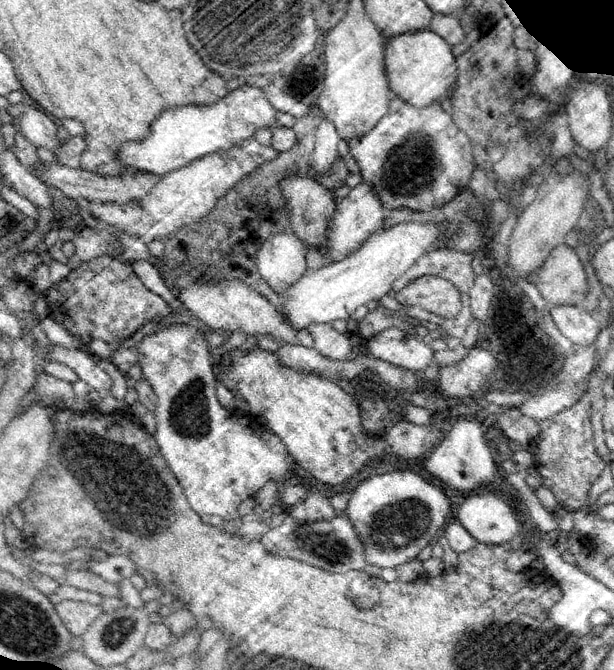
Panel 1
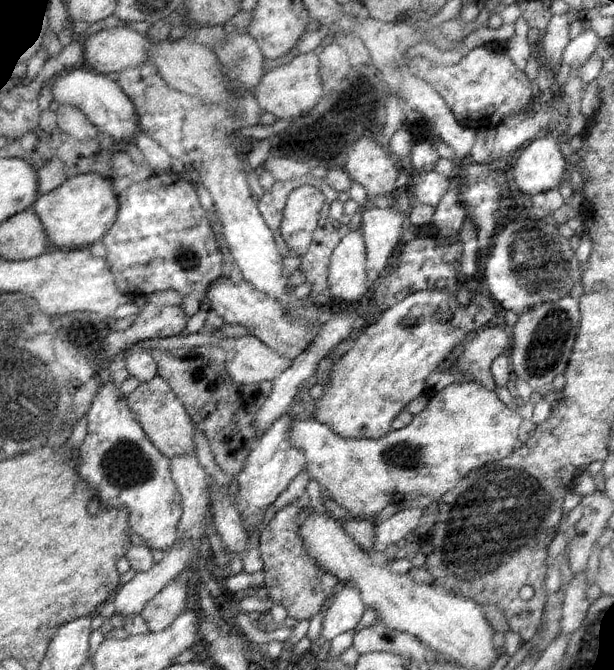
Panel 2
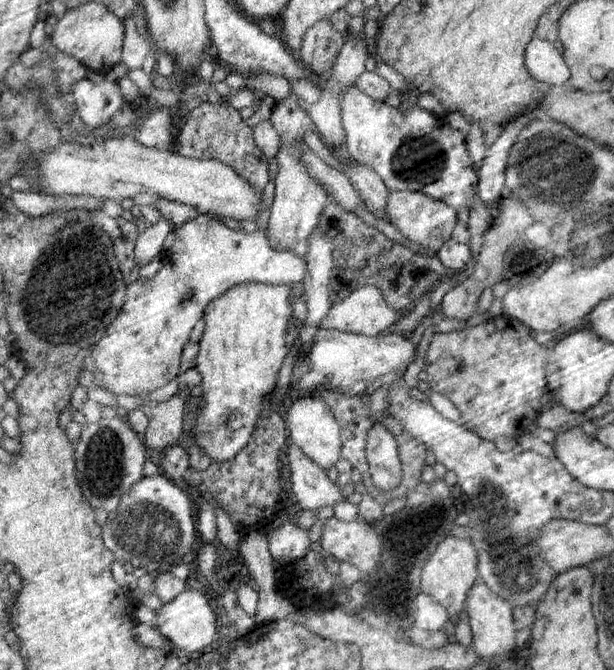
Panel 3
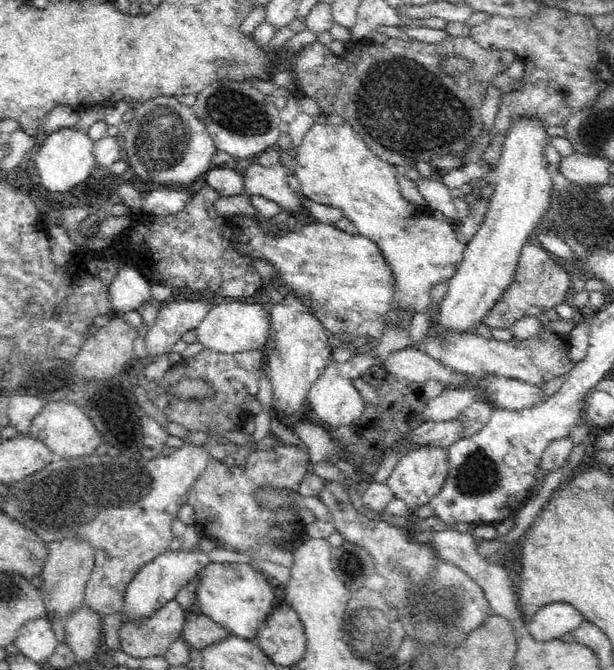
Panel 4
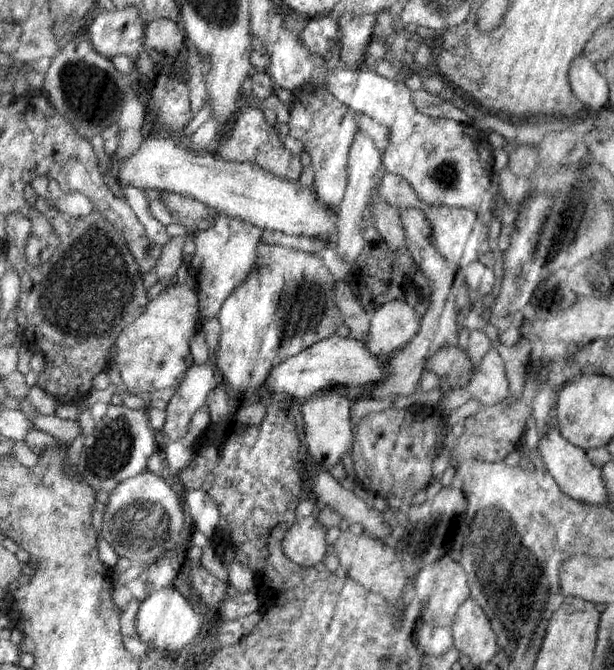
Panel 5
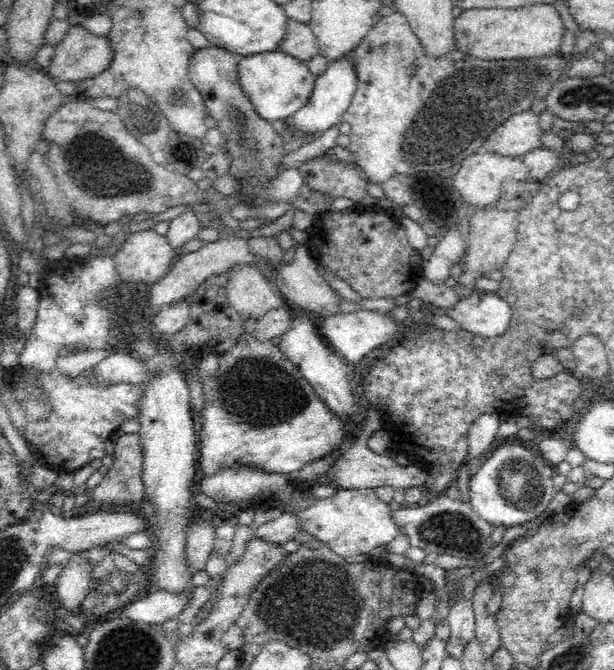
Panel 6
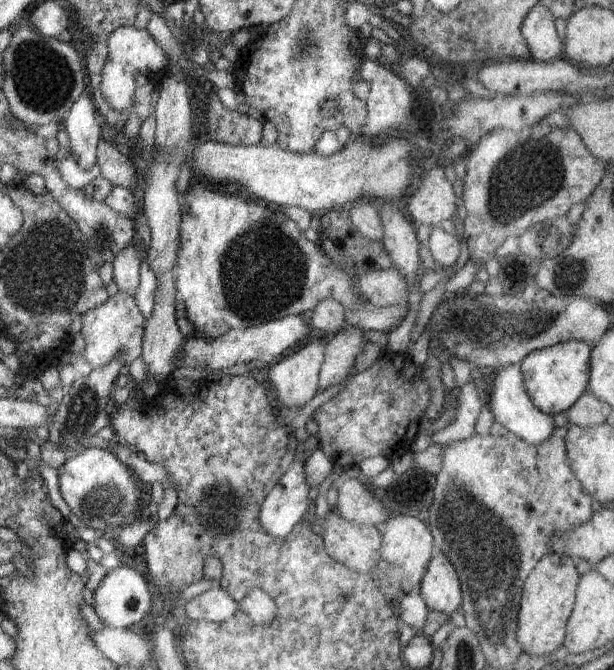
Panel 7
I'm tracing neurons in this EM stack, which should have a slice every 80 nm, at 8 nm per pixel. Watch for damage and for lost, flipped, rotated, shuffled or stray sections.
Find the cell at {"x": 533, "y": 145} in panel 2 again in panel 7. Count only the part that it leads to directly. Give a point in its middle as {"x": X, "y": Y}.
{"x": 123, "y": 600}

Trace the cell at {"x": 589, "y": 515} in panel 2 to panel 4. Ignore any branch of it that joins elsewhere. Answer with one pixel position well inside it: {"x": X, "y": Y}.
{"x": 372, "y": 11}

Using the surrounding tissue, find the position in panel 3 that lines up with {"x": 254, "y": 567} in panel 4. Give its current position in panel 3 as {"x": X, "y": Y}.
{"x": 546, "y": 364}

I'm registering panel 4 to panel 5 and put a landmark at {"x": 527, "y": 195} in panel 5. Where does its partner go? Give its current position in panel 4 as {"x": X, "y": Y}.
{"x": 451, "y": 552}

